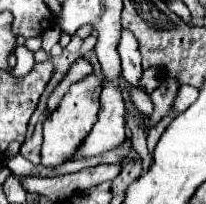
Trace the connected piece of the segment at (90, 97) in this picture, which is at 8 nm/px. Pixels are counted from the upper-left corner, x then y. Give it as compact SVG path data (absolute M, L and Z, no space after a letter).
M95 74L81 82L71 84L67 94L61 98L59 106L43 122L43 148L41 148L43 166L57 166L57 164L65 162L67 156L71 156L77 150L77 146L89 134L89 130L93 128L93 124L97 120L99 96L101 96L101 82L97 80Z

